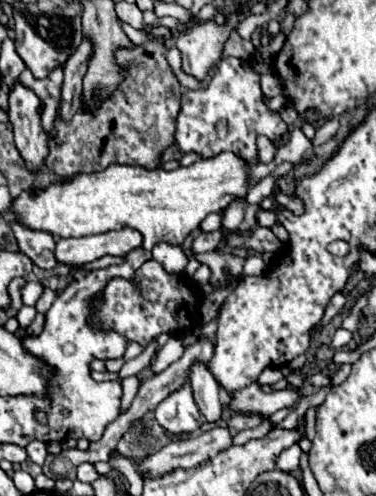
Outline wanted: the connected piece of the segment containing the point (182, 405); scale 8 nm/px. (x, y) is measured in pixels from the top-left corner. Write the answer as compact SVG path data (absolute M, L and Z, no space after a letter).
M185 382L179 390L171 392L155 410L155 420L169 432L181 434L181 432L195 432L205 418L201 416L193 394L191 394L191 384Z

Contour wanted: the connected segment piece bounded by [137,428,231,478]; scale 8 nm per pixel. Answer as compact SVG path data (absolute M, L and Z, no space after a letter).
M227 428L199 432L189 440L171 442L159 452L143 458L137 472L141 478L161 478L177 468L195 468L211 456L217 456L227 446L231 446L231 434Z

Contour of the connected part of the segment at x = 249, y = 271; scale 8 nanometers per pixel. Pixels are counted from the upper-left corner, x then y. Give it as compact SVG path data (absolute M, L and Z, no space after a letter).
M249 256L247 262L245 262L245 270L243 274L245 276L259 276L265 272L265 262L261 256Z

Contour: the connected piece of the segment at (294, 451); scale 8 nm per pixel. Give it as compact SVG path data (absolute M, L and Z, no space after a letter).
M293 444L291 448L281 452L281 456L277 458L277 468L283 472L295 472L299 468L299 456L301 456L301 448L299 444Z

